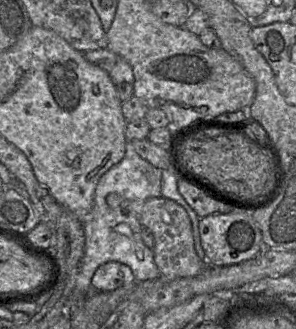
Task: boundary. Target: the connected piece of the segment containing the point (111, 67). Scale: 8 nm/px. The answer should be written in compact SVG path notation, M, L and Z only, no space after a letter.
M106 49L87 51L85 59L108 73L115 85L134 82L132 67L122 57Z

